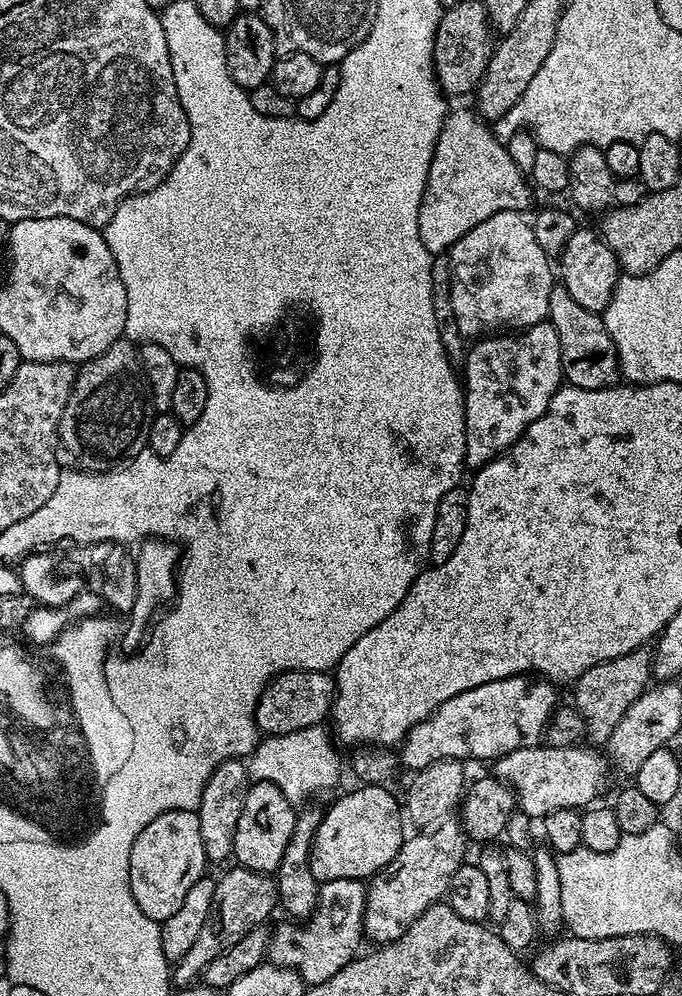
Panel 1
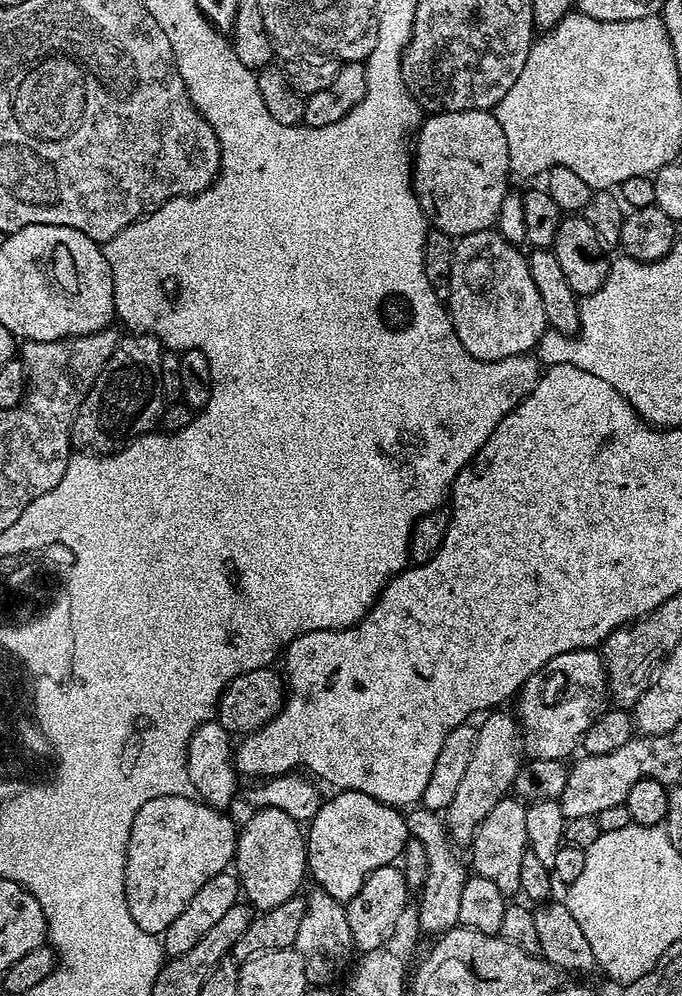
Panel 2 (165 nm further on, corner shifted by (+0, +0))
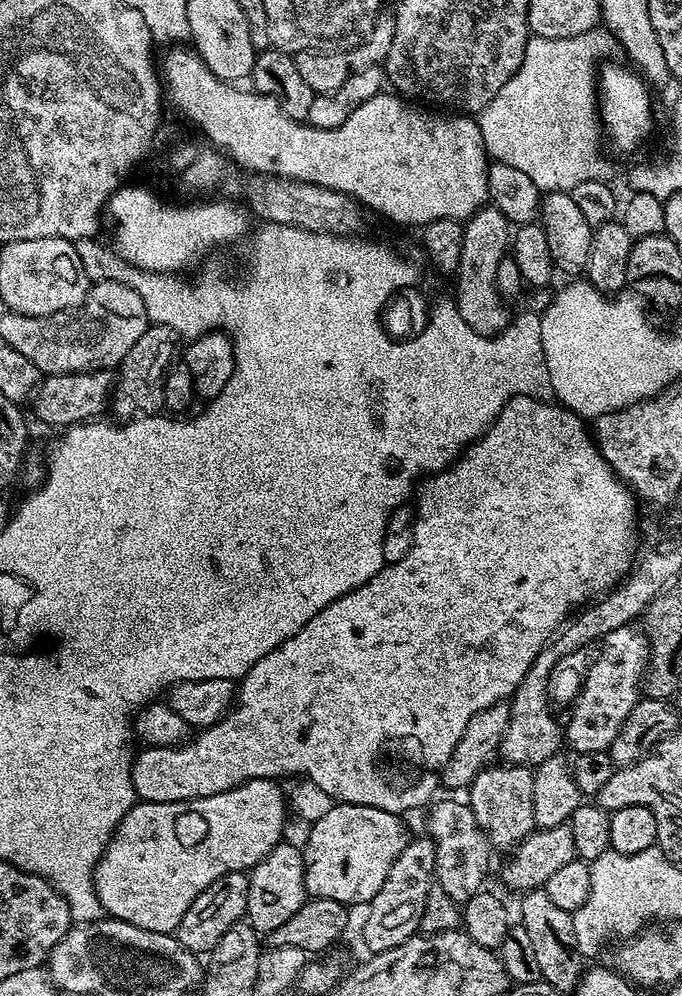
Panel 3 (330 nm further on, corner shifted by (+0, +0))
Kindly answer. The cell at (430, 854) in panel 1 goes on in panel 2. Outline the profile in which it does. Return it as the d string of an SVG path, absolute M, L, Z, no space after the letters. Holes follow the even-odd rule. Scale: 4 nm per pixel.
M492 710L483 717L484 725L476 728L476 745L474 754L470 754L470 763L466 765L466 770L462 777L462 783L458 785L457 792L454 793L454 802L446 809L446 823L448 826L448 835L460 846L471 845L474 834L478 826L482 826L482 818L498 806L498 802L505 799L513 791L516 783L516 775L520 773L522 767L522 740L518 735L518 721L511 711Z

